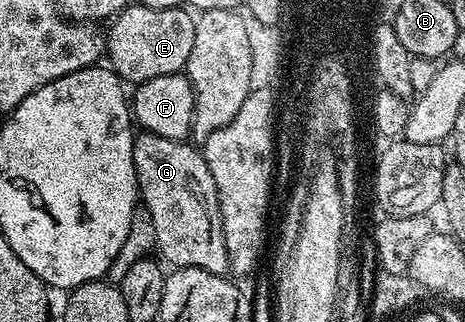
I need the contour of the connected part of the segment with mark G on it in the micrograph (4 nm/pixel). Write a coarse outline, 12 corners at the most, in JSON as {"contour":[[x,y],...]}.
{"contour":[[132,142],[156,249],[229,268],[217,184],[191,142]]}

